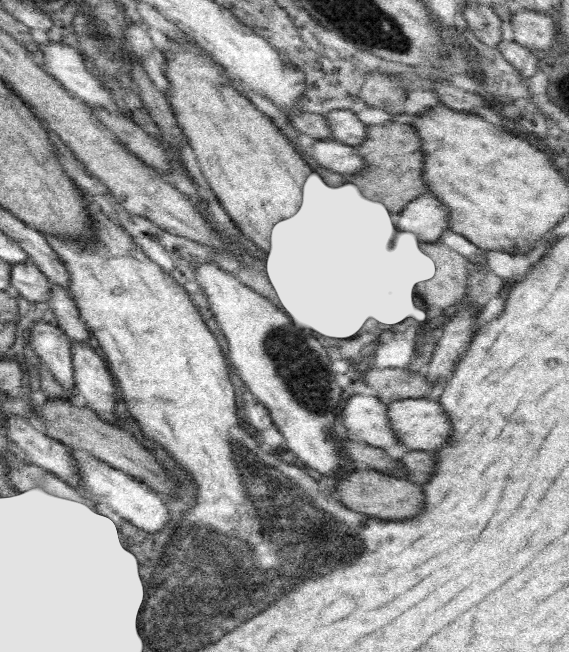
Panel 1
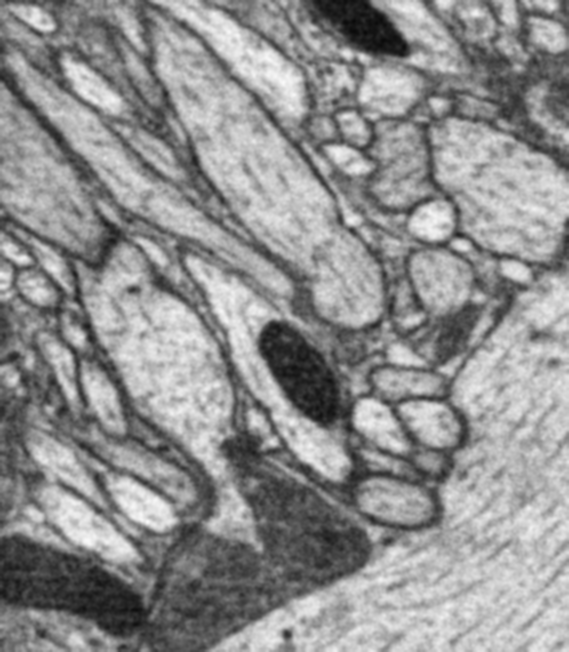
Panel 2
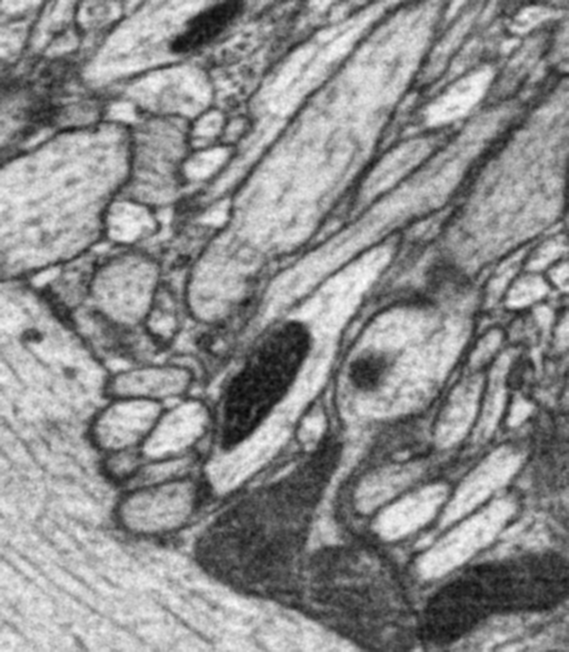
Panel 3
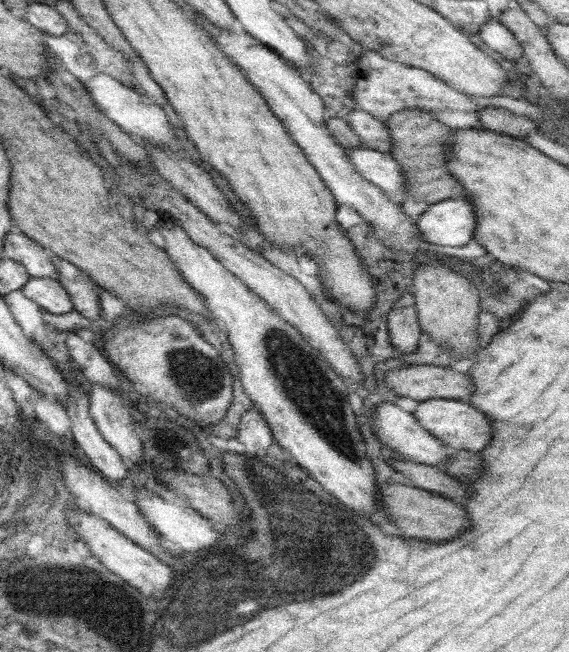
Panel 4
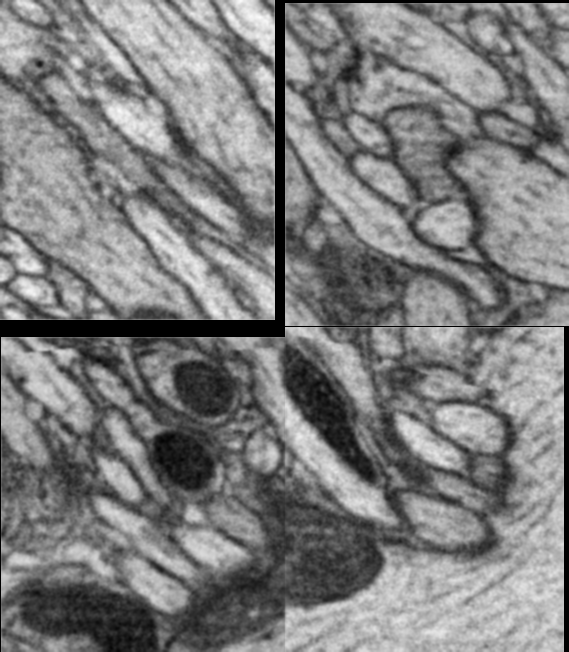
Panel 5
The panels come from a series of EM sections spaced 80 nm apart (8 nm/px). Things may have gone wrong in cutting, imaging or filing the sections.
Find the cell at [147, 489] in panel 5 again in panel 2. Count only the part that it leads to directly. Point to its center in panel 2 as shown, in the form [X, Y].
[102, 399]

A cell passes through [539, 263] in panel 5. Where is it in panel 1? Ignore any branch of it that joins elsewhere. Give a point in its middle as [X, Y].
[500, 193]

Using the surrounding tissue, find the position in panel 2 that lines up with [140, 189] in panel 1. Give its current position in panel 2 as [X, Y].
[140, 189]

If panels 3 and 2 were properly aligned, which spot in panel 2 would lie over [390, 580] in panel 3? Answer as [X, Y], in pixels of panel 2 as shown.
[178, 580]

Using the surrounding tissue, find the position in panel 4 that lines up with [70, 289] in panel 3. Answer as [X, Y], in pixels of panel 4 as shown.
[498, 289]

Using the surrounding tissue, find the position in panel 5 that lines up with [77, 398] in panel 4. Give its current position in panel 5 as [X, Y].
[86, 410]

